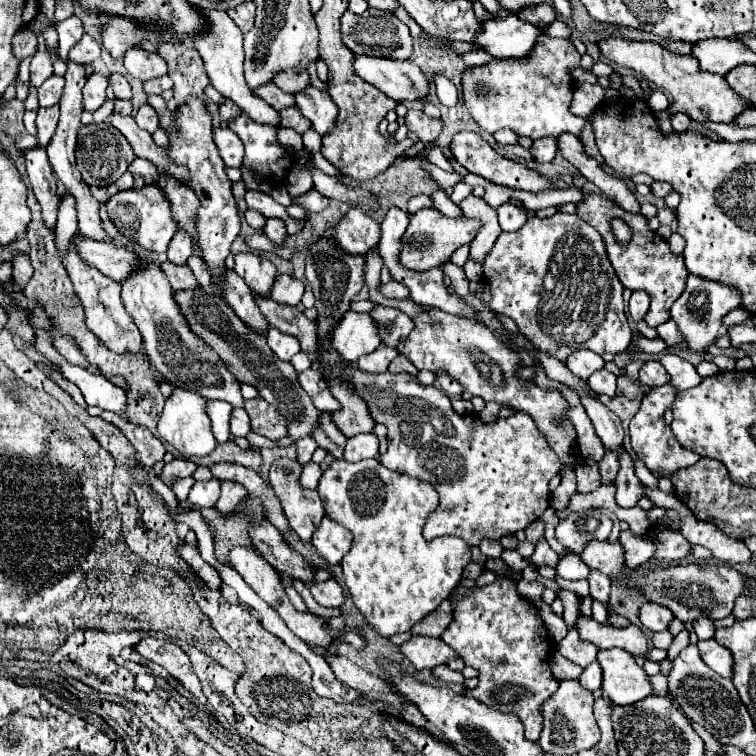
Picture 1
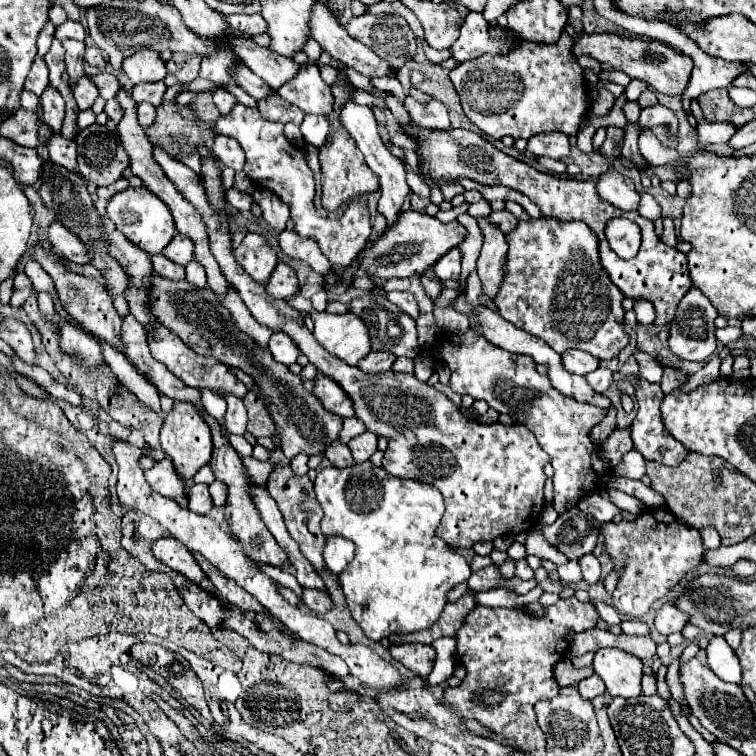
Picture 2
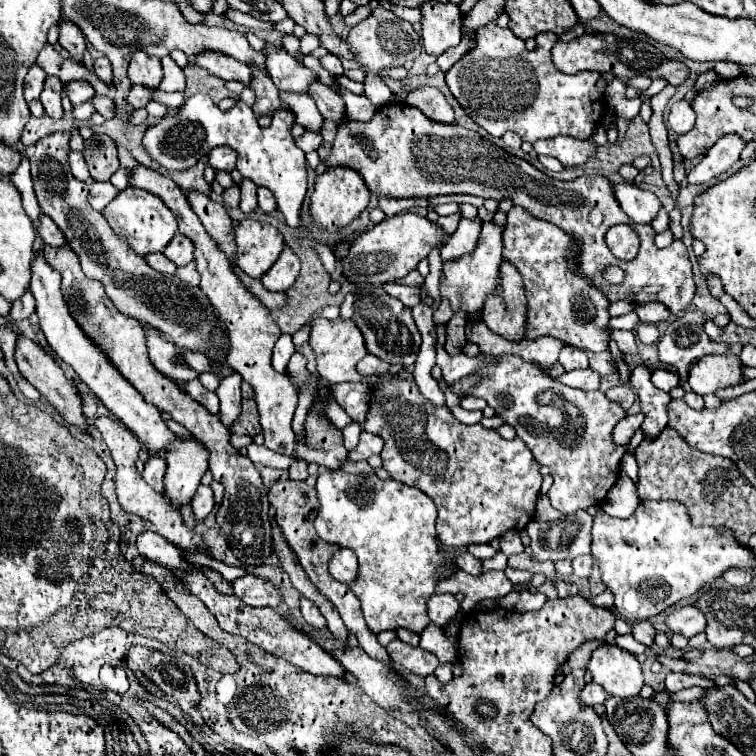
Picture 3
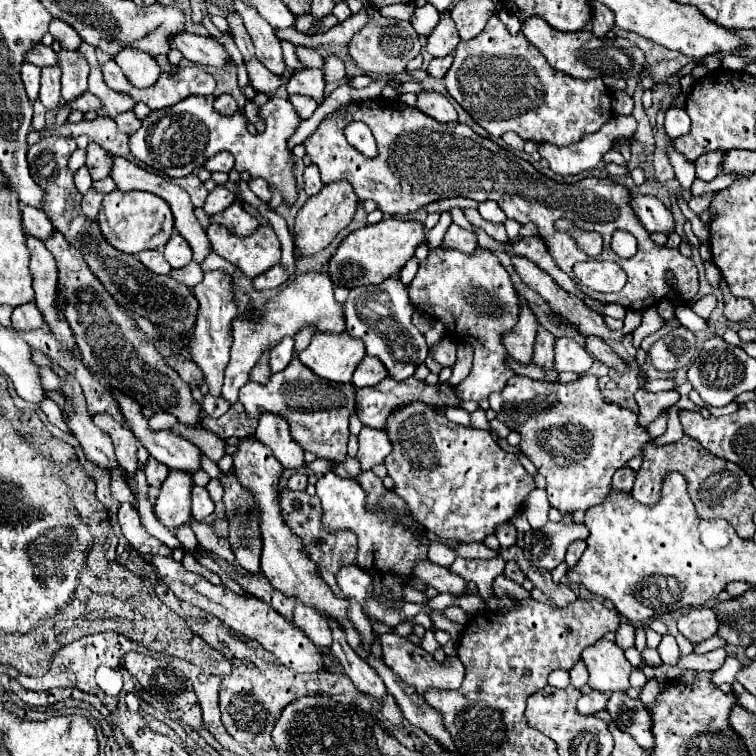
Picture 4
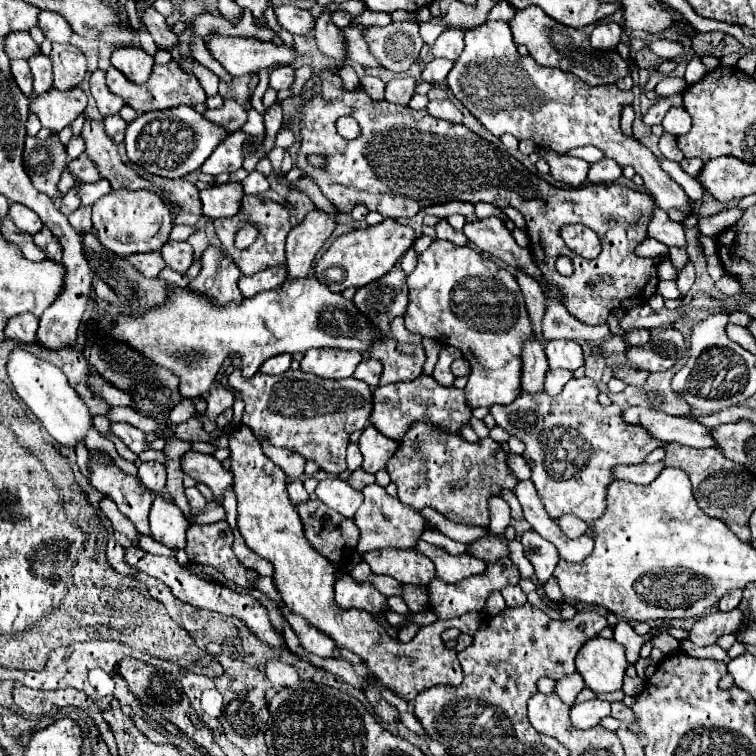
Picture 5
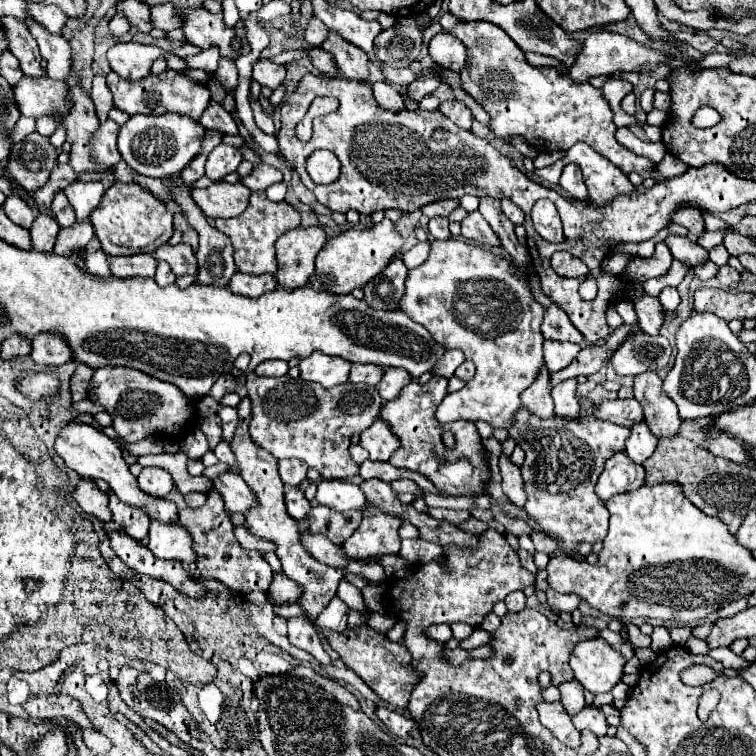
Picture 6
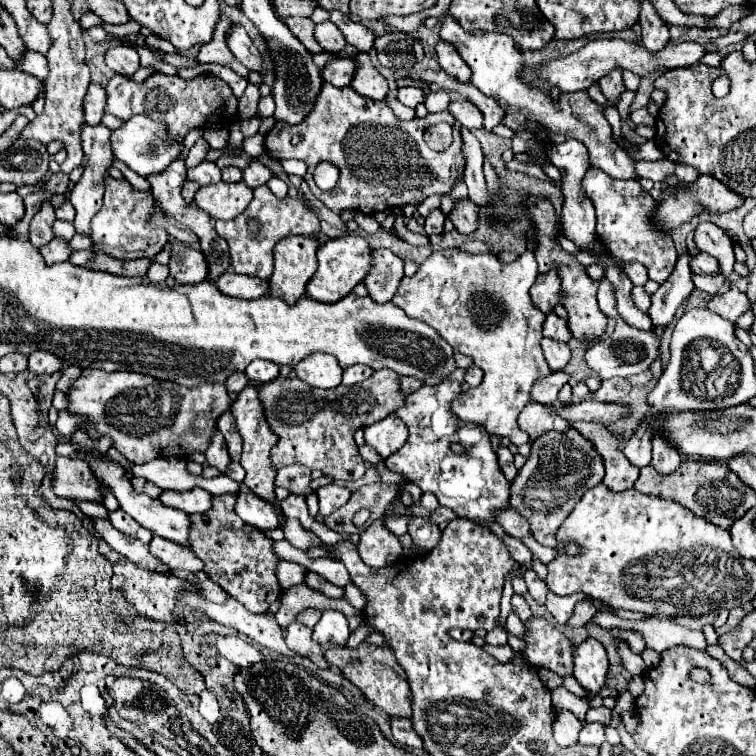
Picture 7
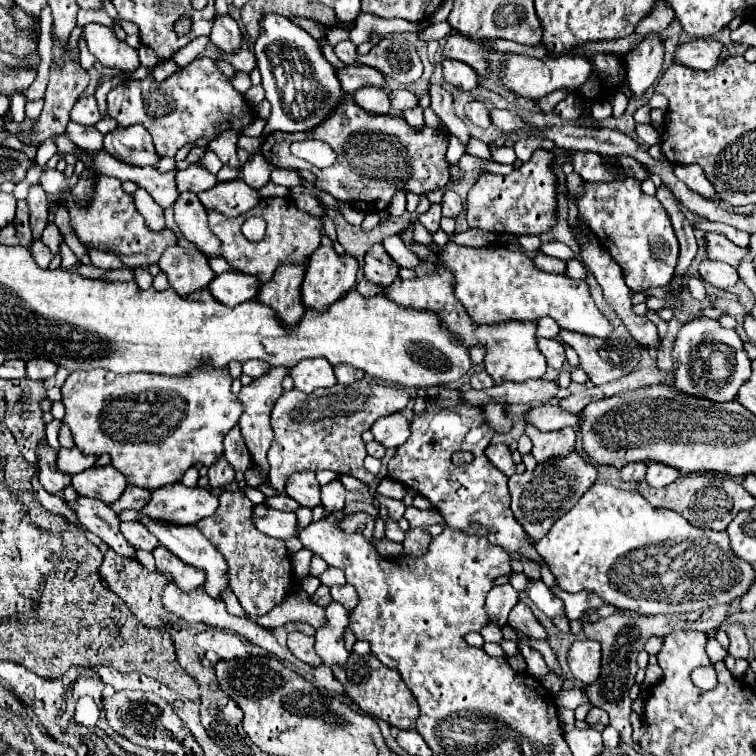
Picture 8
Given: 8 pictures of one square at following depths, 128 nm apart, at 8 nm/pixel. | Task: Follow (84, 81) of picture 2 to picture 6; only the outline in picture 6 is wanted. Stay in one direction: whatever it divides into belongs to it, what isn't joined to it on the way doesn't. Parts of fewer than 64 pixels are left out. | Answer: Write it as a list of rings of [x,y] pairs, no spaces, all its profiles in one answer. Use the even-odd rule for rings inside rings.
[[[28,16],[24,24],[28,26],[30,34],[36,38],[42,58],[48,62],[48,76],[56,80],[64,80],[72,66],[72,50],[68,40],[64,36],[52,36],[44,26],[36,24],[32,16]]]

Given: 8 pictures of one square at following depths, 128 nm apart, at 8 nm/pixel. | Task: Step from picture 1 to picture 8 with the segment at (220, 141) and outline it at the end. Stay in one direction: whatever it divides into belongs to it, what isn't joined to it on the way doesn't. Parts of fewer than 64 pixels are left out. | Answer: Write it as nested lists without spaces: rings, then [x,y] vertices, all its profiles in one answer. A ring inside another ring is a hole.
[[[188,166],[184,170],[176,170],[176,188],[178,192],[202,192],[216,184],[216,176],[210,174],[202,166]]]

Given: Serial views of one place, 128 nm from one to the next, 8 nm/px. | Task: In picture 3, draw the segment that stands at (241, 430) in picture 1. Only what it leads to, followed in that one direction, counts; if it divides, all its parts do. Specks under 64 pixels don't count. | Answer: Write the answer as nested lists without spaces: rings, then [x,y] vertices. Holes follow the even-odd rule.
[[[234,372],[228,378],[222,378],[216,390],[220,398],[220,420],[224,426],[230,426],[240,414],[240,402],[242,402],[240,384],[242,384],[242,376]]]

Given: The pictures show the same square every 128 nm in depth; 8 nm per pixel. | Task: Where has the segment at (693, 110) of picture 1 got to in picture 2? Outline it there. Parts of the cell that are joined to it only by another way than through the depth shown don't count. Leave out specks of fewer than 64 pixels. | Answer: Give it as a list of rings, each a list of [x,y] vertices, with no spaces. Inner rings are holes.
[[[582,34],[572,46],[572,56],[592,56],[600,64],[608,64],[612,70],[620,70],[630,78],[642,80],[656,92],[664,92],[668,96],[682,94],[692,72],[692,60],[682,52],[676,52],[656,40],[634,40],[622,38],[618,34]]]

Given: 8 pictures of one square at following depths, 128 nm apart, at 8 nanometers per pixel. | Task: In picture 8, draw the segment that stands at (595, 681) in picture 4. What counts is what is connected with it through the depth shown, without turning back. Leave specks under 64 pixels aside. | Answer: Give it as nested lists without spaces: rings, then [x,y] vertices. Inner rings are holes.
[[[594,640],[574,642],[568,650],[568,666],[576,680],[592,684],[600,674],[600,644]]]

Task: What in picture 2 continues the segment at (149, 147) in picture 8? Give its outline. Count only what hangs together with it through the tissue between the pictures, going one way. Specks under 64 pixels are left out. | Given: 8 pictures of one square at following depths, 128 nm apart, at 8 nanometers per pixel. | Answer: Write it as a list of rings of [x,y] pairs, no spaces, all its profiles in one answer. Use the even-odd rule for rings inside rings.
[[[236,104],[228,114],[212,122],[212,130],[216,134],[224,134],[238,140],[238,144],[246,152],[246,176],[254,184],[268,188],[270,192],[280,196],[284,204],[288,204],[290,220],[294,222],[294,232],[304,238],[314,238],[322,254],[330,260],[334,268],[348,268],[348,264],[352,264],[356,256],[366,248],[372,234],[372,222],[366,204],[360,200],[352,200],[348,204],[348,212],[344,212],[342,218],[338,220],[322,218],[312,204],[314,200],[312,170],[308,168],[304,154],[284,136],[284,124],[268,122],[260,116],[256,108]]]

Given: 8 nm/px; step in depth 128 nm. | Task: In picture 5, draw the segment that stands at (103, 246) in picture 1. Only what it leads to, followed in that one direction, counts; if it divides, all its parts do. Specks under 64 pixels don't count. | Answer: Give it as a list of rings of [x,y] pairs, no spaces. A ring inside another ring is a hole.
[[[16,202],[10,204],[8,216],[12,218],[12,222],[14,222],[20,230],[24,230],[24,232],[28,232],[28,234],[36,234],[40,228],[44,228],[44,224],[42,224],[42,220],[38,218],[38,214],[32,212],[30,208],[22,206],[22,204],[16,204]]]

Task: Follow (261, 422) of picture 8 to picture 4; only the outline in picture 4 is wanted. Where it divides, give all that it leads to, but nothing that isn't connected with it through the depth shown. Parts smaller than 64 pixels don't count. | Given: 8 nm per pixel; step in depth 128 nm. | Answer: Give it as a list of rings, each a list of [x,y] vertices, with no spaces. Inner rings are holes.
[[[254,436],[240,440],[238,450],[234,454],[234,474],[236,478],[240,478],[240,484],[244,484],[248,492],[252,492],[252,498],[256,500],[256,522],[260,524],[260,532],[262,532],[262,556],[260,556],[262,574],[284,596],[316,608],[324,618],[340,620],[348,644],[352,646],[352,650],[360,652],[364,642],[360,640],[360,632],[356,632],[352,620],[348,620],[348,600],[338,598],[328,588],[328,584],[320,580],[320,572],[316,572],[316,564],[312,564],[312,560],[304,556],[304,548],[300,548],[300,540],[296,540],[288,524],[284,524],[284,512],[280,512],[280,492],[274,486],[282,478],[282,472],[284,472],[282,464],[272,456],[272,452],[268,452],[268,448],[264,448],[264,444],[260,444],[260,440],[256,440]],[[376,634],[374,636],[382,646],[382,662],[408,686],[414,686],[418,696],[422,696],[430,688],[440,690],[456,690],[460,688],[464,680],[464,666],[458,658],[446,658],[444,662],[438,662],[432,654],[428,654],[422,646],[410,644],[406,638],[400,638],[396,634]]]

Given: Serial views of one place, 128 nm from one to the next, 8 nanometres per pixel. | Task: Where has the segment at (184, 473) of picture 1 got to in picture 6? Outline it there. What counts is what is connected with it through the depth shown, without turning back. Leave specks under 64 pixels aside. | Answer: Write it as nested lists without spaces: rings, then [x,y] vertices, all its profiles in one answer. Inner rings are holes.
[[[142,468],[138,476],[138,484],[144,492],[158,498],[164,498],[174,488],[172,476],[162,468]]]

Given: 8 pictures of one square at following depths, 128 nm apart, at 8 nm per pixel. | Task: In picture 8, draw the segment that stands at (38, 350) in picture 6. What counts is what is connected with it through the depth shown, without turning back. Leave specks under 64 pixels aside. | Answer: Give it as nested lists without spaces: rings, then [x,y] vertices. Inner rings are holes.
[[[30,360],[26,362],[26,372],[28,378],[32,380],[48,380],[56,374],[56,364],[52,364],[50,360]]]

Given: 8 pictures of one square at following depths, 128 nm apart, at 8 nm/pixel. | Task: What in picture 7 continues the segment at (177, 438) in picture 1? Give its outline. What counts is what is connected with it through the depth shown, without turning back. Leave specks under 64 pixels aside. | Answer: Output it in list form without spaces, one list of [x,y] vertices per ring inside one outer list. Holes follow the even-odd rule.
[[[160,536],[152,538],[150,544],[150,552],[162,560],[170,570],[186,570],[186,572],[202,572],[204,562],[200,558],[196,558],[194,552],[190,552],[188,548],[182,548],[170,540],[164,540]]]

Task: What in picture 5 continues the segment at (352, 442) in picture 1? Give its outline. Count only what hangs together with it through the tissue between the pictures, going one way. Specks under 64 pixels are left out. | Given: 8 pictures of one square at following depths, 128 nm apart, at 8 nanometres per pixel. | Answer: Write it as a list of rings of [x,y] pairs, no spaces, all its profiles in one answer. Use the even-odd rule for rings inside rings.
[[[368,424],[358,440],[360,452],[364,456],[362,468],[370,474],[376,474],[378,470],[384,470],[388,460],[394,456],[398,442],[380,434],[380,430],[372,428],[372,424]]]

